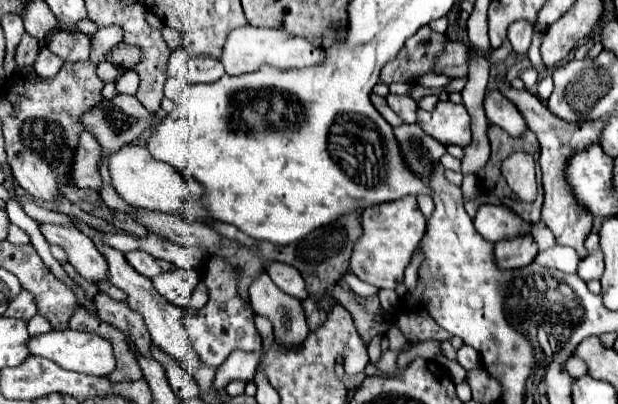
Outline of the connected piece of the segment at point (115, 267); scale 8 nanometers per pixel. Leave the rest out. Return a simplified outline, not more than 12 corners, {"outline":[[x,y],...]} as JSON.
{"outline":[[79,229],[109,263],[109,281],[129,295],[153,345],[191,375],[199,361],[183,309],[153,289],[151,279],[105,245],[95,229]]}

